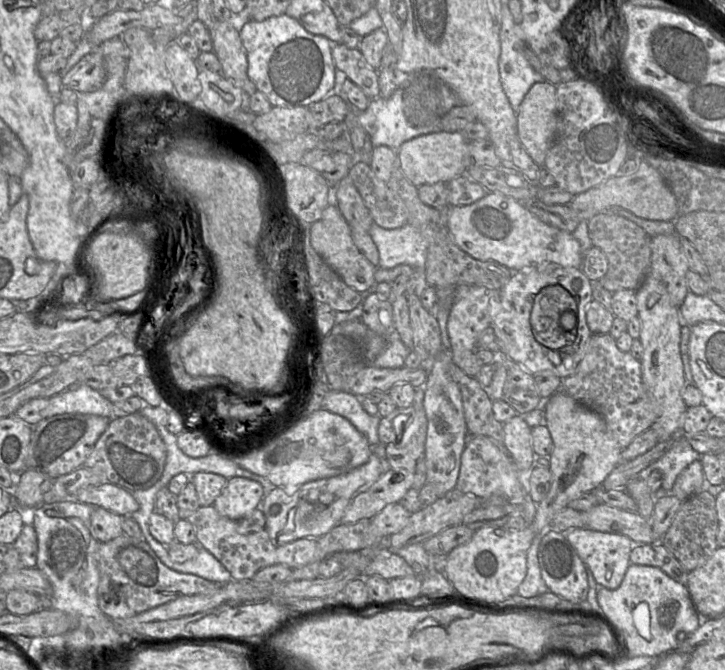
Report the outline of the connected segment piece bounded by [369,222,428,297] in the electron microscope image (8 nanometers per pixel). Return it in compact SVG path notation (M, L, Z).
M375 222L369 229L379 253L379 268L392 269L398 265L415 268L416 289L420 297L428 286L425 277L427 242L422 234L410 224L396 229L384 229Z

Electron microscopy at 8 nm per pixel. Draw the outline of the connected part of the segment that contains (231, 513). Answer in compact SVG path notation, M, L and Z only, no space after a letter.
M243 477L227 480L213 507L223 517L238 520L260 507L264 498L260 483Z

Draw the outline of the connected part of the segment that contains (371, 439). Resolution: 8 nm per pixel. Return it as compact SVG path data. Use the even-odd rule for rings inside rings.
M329 390L323 398L322 409L346 418L366 437L371 447L380 444L377 429L381 418L366 413L359 397L346 391Z

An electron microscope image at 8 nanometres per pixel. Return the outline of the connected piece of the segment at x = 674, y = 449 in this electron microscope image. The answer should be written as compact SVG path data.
M684 435L672 438L671 447L657 461L640 471L637 475L640 479L646 479L653 471L659 471L663 475L662 488L671 490L678 475L692 462L700 460L701 455L695 451Z

